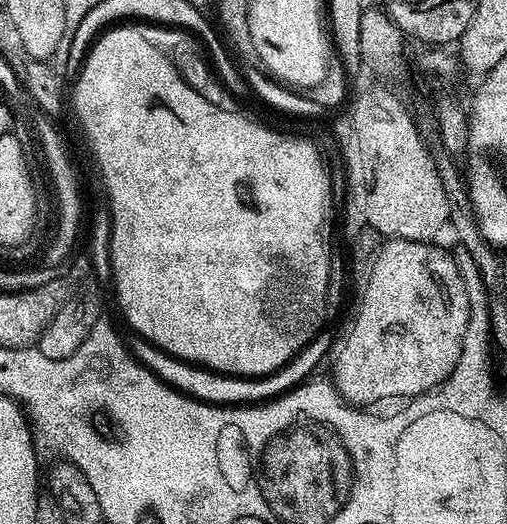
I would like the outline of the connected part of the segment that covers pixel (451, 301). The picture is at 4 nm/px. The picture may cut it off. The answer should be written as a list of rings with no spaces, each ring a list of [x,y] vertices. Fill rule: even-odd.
[[[388,239],[381,249],[378,250],[375,263],[370,267],[369,275],[366,277],[367,285],[363,288],[363,301],[359,304],[359,313],[355,316],[355,321],[351,324],[351,333],[347,336],[347,341],[343,344],[343,349],[339,352],[339,357],[335,360],[335,376],[333,383],[336,391],[346,403],[352,406],[371,406],[374,400],[379,400],[382,396],[412,396],[418,398],[432,390],[442,386],[453,374],[457,362],[461,358],[463,349],[463,339],[465,330],[469,322],[469,298],[465,294],[465,282],[455,265],[455,257],[450,251],[438,248],[438,243],[424,242],[422,240],[397,240]]]

